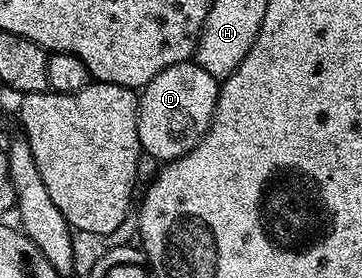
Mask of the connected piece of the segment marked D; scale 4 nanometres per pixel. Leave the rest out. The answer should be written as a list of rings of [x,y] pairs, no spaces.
[[[174,64],[153,78],[138,93],[137,138],[139,147],[158,162],[176,160],[185,155],[211,126],[217,106],[220,81],[199,64]]]

